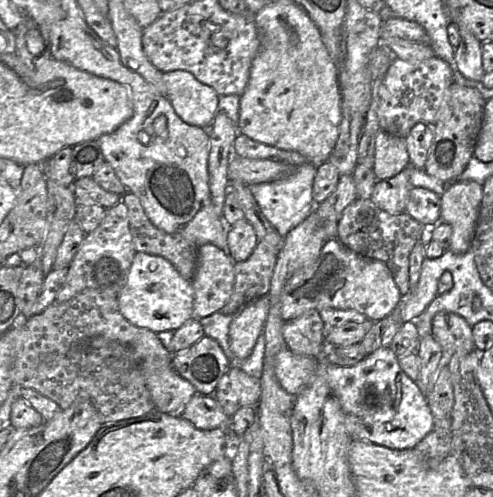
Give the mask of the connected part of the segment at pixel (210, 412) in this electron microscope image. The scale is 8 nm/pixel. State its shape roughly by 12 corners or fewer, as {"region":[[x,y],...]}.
{"region":[[195,394],[180,415],[198,429],[222,428],[230,417],[213,395]]}

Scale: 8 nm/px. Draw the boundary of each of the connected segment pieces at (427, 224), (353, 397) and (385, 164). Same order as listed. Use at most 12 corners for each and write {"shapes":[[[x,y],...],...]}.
{"shapes":[[[411,187],[405,212],[428,230],[441,221],[441,196]],[[388,346],[326,376],[352,440],[412,449],[434,429]],[[380,129],[375,138],[376,180],[409,165],[405,138]]]}

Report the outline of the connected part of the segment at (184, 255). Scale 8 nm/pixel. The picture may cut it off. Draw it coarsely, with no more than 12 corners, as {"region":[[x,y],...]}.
{"region":[[134,193],[128,209],[135,250],[165,258],[192,280],[198,246],[155,227]]}

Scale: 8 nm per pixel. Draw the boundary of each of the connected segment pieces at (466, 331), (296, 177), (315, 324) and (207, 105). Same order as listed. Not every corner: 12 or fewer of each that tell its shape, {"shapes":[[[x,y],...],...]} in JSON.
{"shapes":[[[437,313],[432,334],[446,354],[476,350],[472,326]],[[316,165],[249,185],[262,214],[285,237],[314,210]],[[319,311],[285,321],[292,352],[318,358],[326,346]],[[185,70],[163,80],[176,114],[210,128],[217,92]]]}

